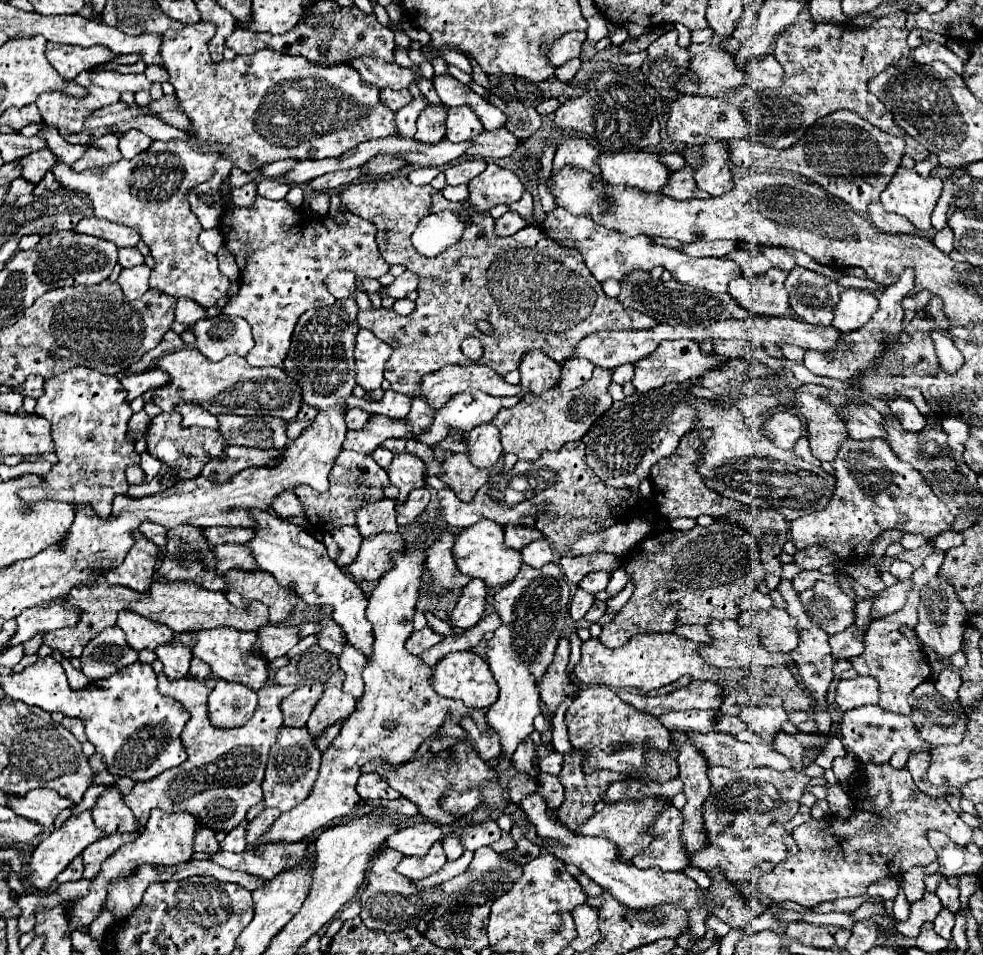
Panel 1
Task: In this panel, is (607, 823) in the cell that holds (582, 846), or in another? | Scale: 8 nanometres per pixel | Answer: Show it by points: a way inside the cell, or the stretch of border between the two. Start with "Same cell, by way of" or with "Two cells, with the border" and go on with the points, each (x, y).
Two cells, with the border (576, 832), (581, 836), (603, 837), (608, 839), (608, 841), (612, 841), (618, 848), (619, 860), (631, 861)

